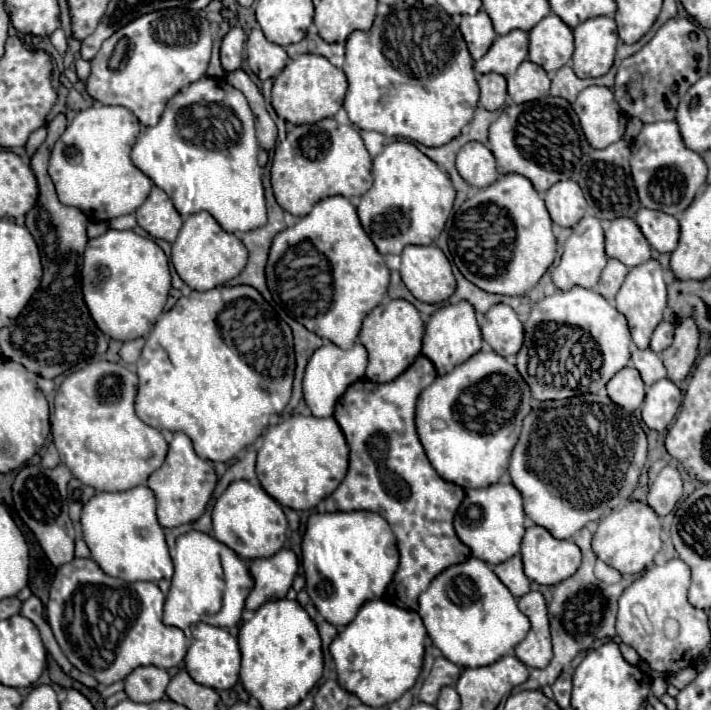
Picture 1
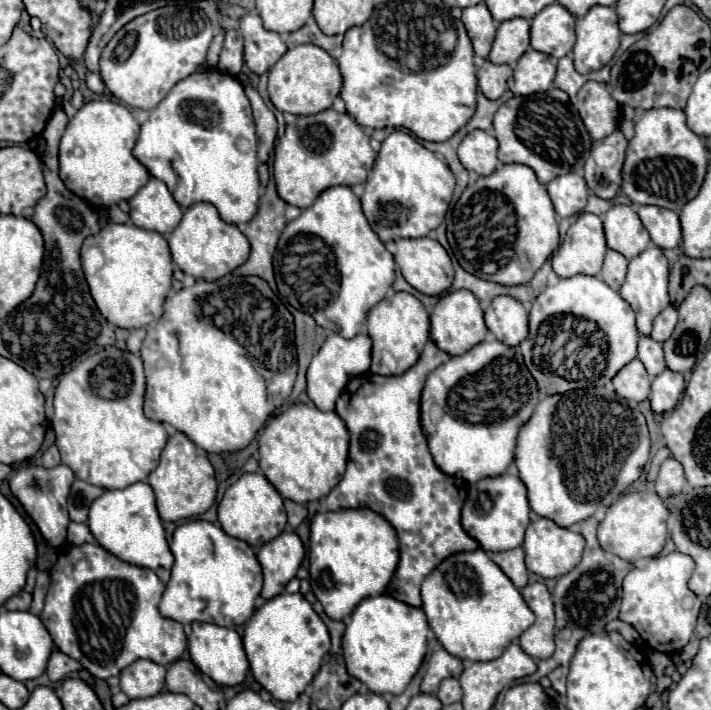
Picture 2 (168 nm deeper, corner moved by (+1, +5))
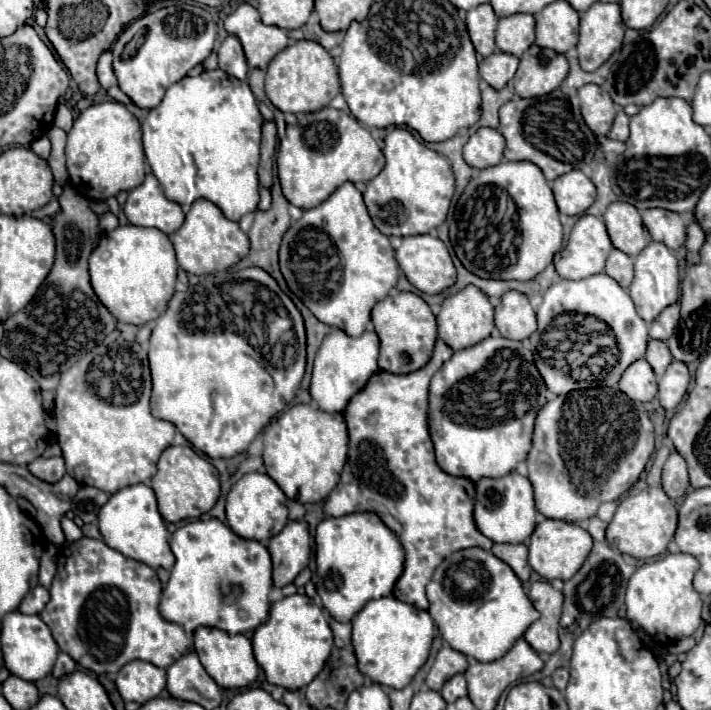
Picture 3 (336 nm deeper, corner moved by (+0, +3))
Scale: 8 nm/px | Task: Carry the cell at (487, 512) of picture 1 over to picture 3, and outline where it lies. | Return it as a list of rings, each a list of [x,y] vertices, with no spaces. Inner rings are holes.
[[[516,471],[498,477],[498,479],[480,479],[476,483],[474,499],[474,521],[478,531],[486,535],[492,543],[524,543],[534,531],[536,525],[536,507],[532,485],[526,477]]]

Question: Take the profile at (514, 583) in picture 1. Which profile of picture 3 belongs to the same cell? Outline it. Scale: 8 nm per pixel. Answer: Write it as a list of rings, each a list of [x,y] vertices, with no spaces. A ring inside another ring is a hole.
[[[494,545],[492,547],[492,553],[498,557],[498,559],[502,559],[506,565],[510,565],[512,567],[512,571],[518,575],[518,579],[522,581],[522,583],[526,583],[528,581],[528,577],[530,577],[530,573],[532,573],[532,569],[528,567],[528,547],[526,545]]]

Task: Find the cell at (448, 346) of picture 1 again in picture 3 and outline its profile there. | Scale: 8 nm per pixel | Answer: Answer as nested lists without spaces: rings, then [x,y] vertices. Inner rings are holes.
[[[468,285],[466,289],[450,295],[444,299],[440,313],[436,315],[438,321],[438,337],[452,347],[454,351],[472,347],[474,343],[480,343],[482,339],[486,339],[492,329],[494,329],[494,309],[488,301],[488,297],[474,285]]]

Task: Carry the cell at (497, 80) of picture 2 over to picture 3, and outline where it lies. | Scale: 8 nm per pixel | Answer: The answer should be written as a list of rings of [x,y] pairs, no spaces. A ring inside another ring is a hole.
[[[496,51],[480,61],[480,77],[496,91],[506,87],[506,83],[514,77],[516,69],[518,69],[518,59],[502,51]]]

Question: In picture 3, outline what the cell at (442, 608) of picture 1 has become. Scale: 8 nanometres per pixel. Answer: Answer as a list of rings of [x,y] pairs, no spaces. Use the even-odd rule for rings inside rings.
[[[472,547],[462,549],[448,557],[436,571],[432,581],[426,585],[426,597],[430,601],[428,613],[434,619],[442,639],[458,653],[474,657],[476,661],[488,663],[500,659],[518,641],[524,631],[538,619],[538,611],[526,597],[520,579],[514,571],[494,557],[490,551]],[[454,571],[464,571],[476,577],[478,587],[464,591],[452,579]]]

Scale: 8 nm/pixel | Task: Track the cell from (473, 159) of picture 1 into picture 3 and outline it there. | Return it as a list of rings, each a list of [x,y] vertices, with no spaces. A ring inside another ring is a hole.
[[[480,127],[464,145],[464,159],[474,169],[494,167],[502,161],[504,137],[490,127]]]

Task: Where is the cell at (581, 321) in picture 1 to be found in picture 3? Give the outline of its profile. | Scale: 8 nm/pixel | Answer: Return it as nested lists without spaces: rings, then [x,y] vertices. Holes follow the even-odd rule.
[[[598,273],[578,281],[558,281],[544,293],[544,301],[536,309],[536,319],[538,329],[530,335],[528,347],[534,355],[534,363],[548,391],[554,395],[588,387],[614,387],[622,373],[628,369],[628,365],[642,359],[646,353],[648,325],[636,313],[630,295],[606,273]]]

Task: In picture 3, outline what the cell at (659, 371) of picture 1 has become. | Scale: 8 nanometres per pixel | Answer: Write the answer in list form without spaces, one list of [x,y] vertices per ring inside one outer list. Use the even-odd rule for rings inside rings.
[[[648,339],[648,349],[646,349],[646,357],[644,357],[650,367],[654,369],[654,373],[660,377],[664,375],[666,367],[672,363],[672,355],[670,349],[666,347],[664,341],[656,341],[656,339]]]

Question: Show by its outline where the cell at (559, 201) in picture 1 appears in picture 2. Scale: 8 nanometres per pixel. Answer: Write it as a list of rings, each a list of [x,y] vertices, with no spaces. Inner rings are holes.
[[[567,173],[567,175],[555,177],[547,185],[547,191],[551,195],[555,211],[561,217],[571,217],[571,215],[581,213],[587,205],[587,197],[589,197],[587,183],[577,173]]]

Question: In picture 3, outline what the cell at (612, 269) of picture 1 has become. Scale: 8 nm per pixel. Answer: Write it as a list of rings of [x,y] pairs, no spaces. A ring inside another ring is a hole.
[[[612,249],[606,259],[606,275],[610,275],[622,289],[628,289],[632,283],[632,265],[632,257],[618,249]]]

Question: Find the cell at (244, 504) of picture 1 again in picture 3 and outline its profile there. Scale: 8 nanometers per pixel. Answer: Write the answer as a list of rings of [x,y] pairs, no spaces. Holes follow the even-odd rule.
[[[248,473],[230,489],[226,497],[228,527],[242,539],[254,539],[254,541],[266,543],[268,539],[278,535],[278,531],[282,531],[282,527],[286,527],[288,523],[286,501],[288,499],[282,493],[282,489],[268,475]]]

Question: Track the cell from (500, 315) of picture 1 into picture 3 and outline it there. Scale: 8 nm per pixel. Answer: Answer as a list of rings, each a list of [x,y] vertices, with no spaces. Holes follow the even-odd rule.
[[[508,291],[502,295],[494,313],[494,323],[502,337],[516,341],[524,341],[536,331],[534,309],[530,307],[526,295],[518,291]]]

